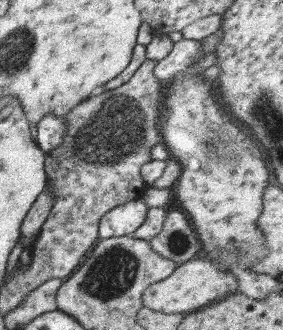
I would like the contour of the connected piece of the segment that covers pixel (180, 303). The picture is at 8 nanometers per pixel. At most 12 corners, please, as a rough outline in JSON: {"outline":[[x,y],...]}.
{"outline":[[200,255],[143,292],[144,307],[188,314],[239,293]]}

